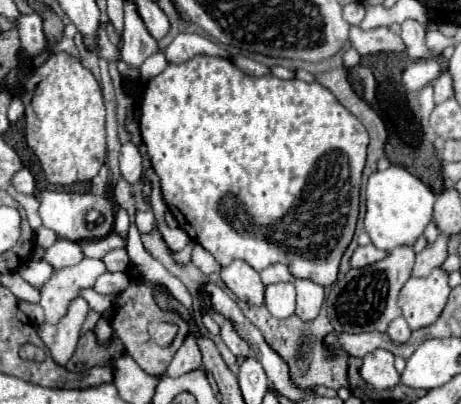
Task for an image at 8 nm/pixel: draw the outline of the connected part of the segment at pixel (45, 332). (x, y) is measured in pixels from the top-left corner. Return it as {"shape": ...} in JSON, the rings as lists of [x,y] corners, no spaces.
{"shape":[[[78,296],[70,302],[68,312],[60,318],[60,322],[42,324],[38,328],[38,336],[50,348],[52,358],[60,362],[60,366],[64,366],[70,360],[70,356],[74,354],[74,348],[80,336],[80,328],[82,328],[82,322],[86,320],[88,310],[90,310],[88,302],[82,296]]]}

